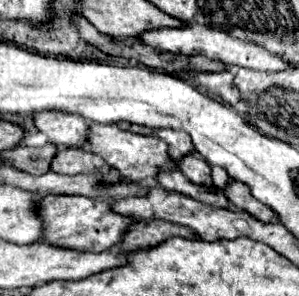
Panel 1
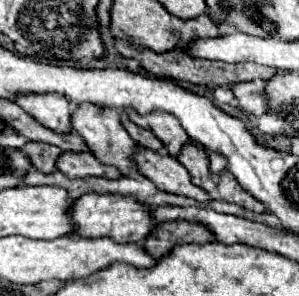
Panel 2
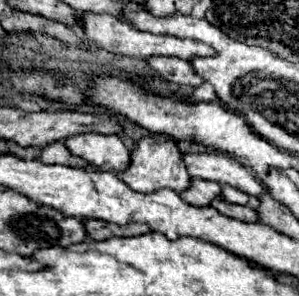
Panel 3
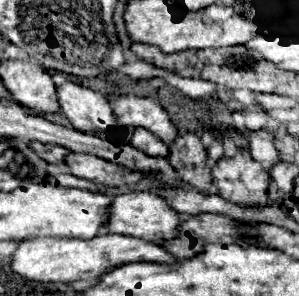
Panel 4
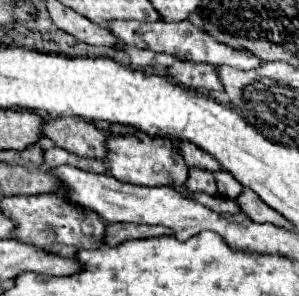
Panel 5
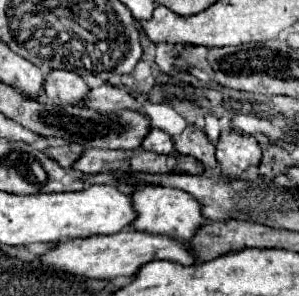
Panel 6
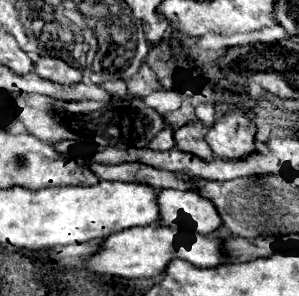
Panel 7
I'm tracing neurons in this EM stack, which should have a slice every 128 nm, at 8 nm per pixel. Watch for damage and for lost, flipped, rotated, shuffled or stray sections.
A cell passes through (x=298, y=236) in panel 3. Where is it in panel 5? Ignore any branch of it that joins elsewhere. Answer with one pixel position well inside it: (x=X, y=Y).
(x=251, y=203)

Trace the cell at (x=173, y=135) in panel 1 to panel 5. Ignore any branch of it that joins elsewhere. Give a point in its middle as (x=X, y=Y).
(x=195, y=158)

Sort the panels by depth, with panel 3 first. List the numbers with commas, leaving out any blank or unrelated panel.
3, 5, 1, 2, 4, 6, 7

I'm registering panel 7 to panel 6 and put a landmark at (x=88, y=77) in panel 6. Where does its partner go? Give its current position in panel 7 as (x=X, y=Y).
(x=91, y=75)

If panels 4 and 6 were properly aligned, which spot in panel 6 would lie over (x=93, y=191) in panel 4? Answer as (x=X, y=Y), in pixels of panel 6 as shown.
(x=92, y=191)

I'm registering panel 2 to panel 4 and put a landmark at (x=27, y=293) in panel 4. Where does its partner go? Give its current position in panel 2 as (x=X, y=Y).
(x=29, y=292)

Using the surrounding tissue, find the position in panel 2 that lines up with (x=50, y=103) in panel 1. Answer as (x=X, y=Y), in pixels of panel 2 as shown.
(x=49, y=99)

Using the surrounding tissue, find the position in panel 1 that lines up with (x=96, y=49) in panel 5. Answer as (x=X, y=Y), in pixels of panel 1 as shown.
(x=94, y=51)

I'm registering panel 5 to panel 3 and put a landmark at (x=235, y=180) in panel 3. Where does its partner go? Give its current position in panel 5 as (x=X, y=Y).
(x=236, y=180)

